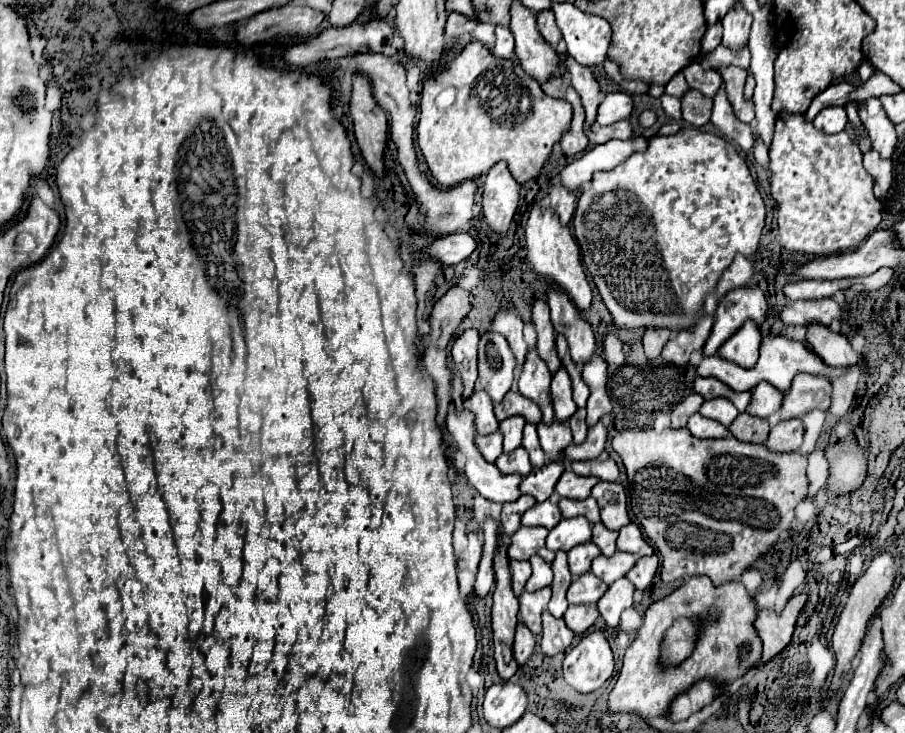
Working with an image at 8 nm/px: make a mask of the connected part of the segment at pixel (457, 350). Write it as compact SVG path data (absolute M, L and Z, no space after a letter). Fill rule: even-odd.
M468 329L454 341L454 347L452 347L452 363L458 375L462 377L466 399L472 395L474 381L478 377L478 369L476 369L478 341L480 341L480 333L476 329Z

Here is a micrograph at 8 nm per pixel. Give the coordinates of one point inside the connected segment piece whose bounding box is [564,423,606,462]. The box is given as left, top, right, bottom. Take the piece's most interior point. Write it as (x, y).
(594, 445)

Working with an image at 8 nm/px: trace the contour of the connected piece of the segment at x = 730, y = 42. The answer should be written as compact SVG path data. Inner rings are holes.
M736 3L722 19L722 27L724 27L722 45L730 47L730 49L744 47L748 33L750 33L750 23L752 23L750 13L746 13L742 3Z

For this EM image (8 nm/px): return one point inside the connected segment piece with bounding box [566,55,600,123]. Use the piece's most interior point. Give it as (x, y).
(583, 81)

